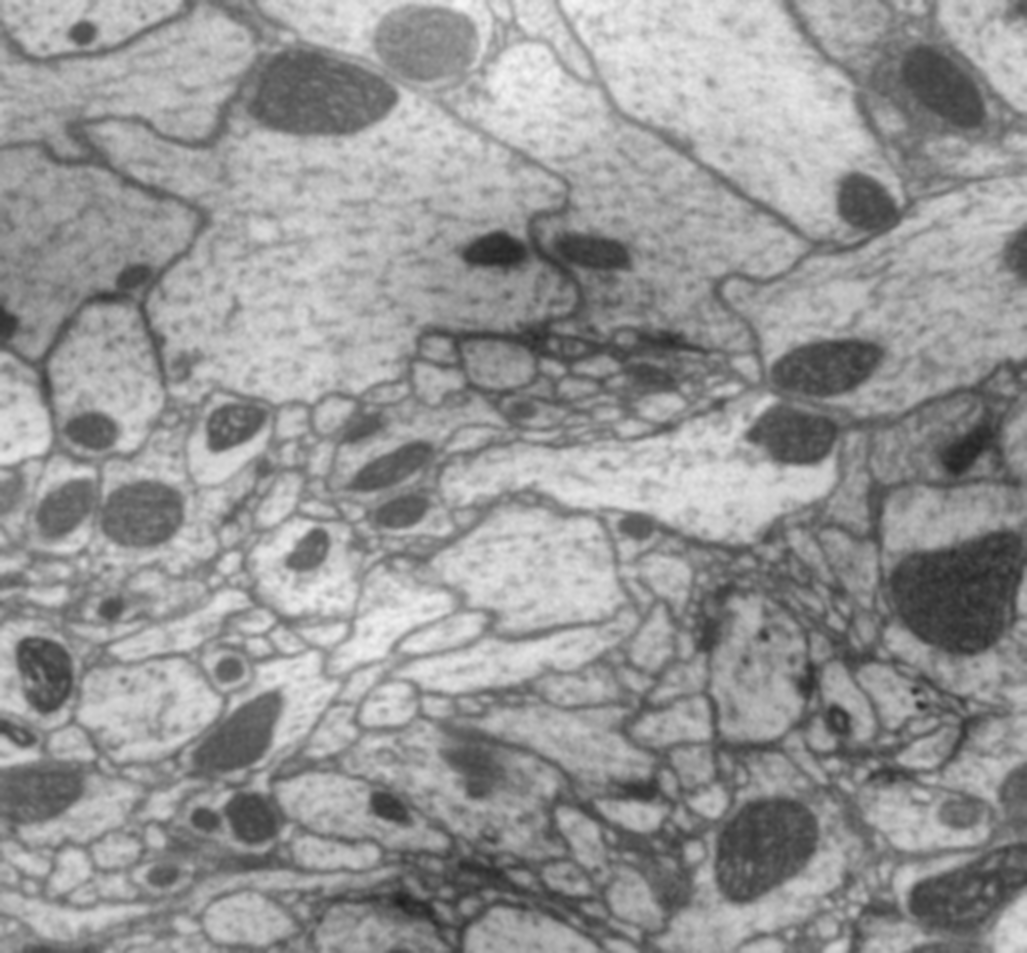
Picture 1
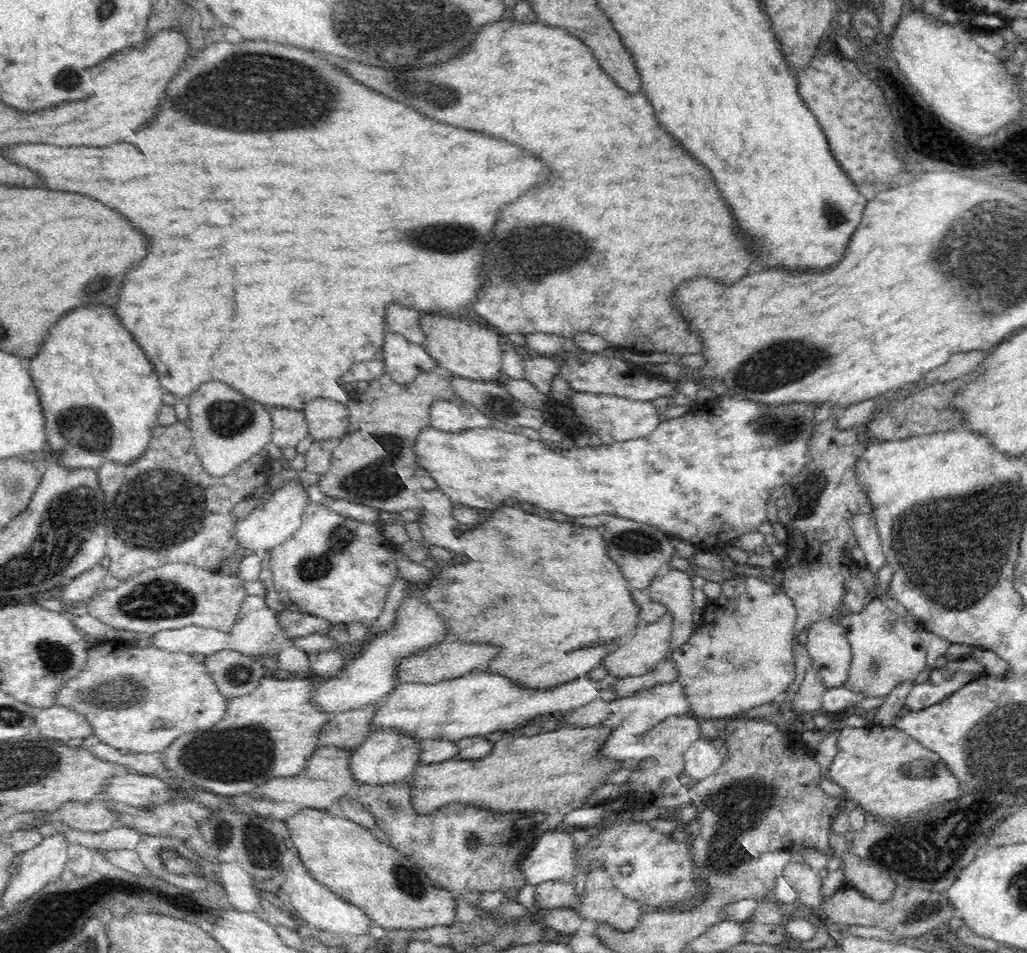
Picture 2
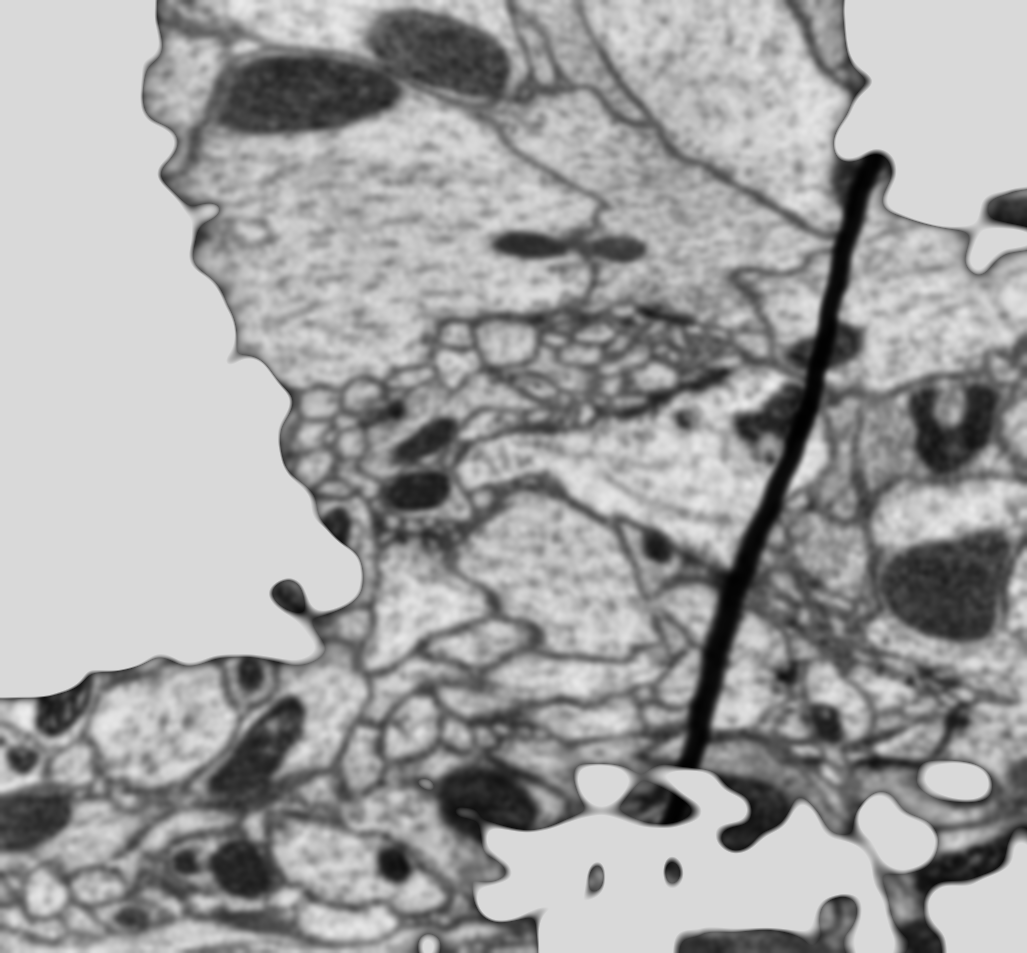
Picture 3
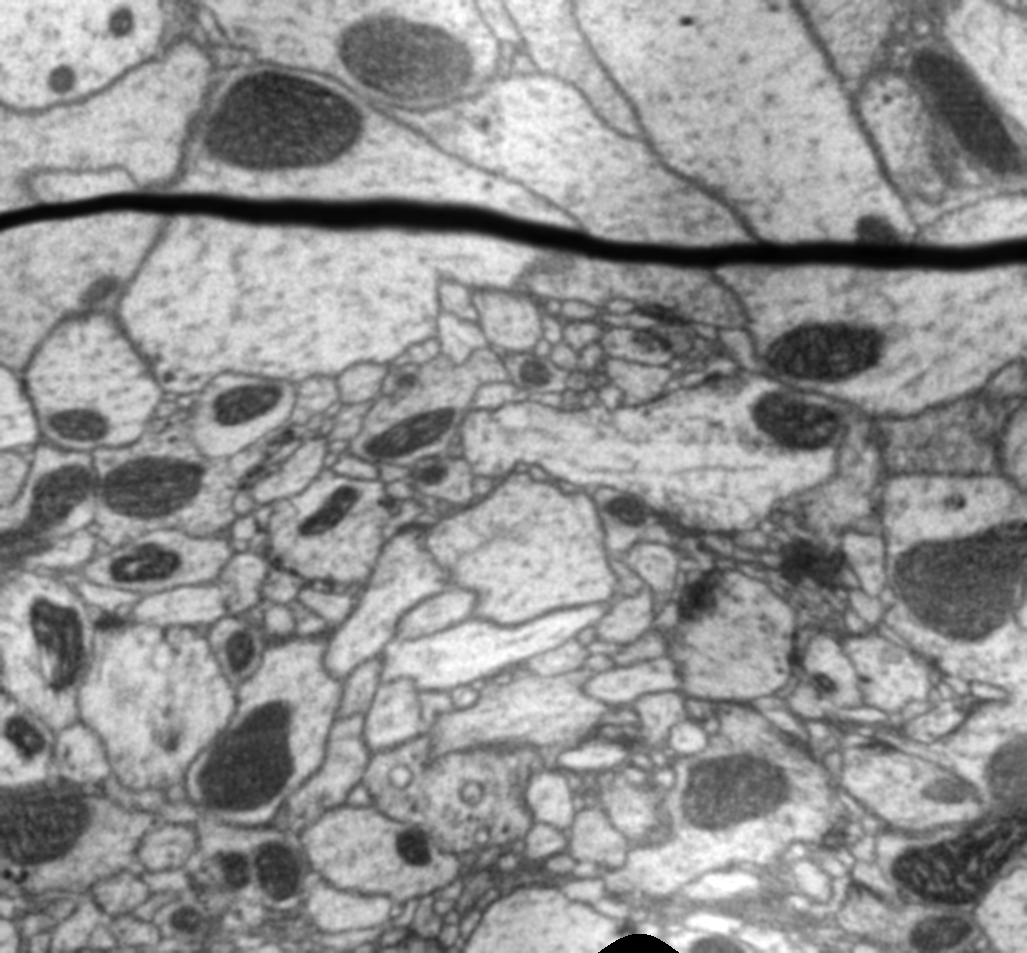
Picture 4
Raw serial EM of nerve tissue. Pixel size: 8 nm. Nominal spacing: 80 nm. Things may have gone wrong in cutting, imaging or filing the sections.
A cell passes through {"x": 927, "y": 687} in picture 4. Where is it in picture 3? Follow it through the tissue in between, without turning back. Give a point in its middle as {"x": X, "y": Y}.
{"x": 887, "y": 688}

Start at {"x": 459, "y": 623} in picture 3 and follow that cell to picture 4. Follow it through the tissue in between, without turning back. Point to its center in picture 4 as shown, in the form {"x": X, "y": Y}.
{"x": 404, "y": 576}

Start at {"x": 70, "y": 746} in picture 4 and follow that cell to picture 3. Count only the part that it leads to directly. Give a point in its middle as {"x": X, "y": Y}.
{"x": 77, "y": 765}

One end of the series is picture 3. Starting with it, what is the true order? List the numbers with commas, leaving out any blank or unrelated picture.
3, 1, 4, 2

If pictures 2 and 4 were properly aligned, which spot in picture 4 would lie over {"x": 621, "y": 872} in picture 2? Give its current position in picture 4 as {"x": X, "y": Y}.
{"x": 605, "y": 815}

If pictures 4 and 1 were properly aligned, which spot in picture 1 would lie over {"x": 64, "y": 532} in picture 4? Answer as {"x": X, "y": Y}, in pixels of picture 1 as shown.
{"x": 56, "y": 565}

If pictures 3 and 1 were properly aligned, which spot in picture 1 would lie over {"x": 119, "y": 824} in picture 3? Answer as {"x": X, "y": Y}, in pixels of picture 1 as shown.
{"x": 137, "y": 790}

